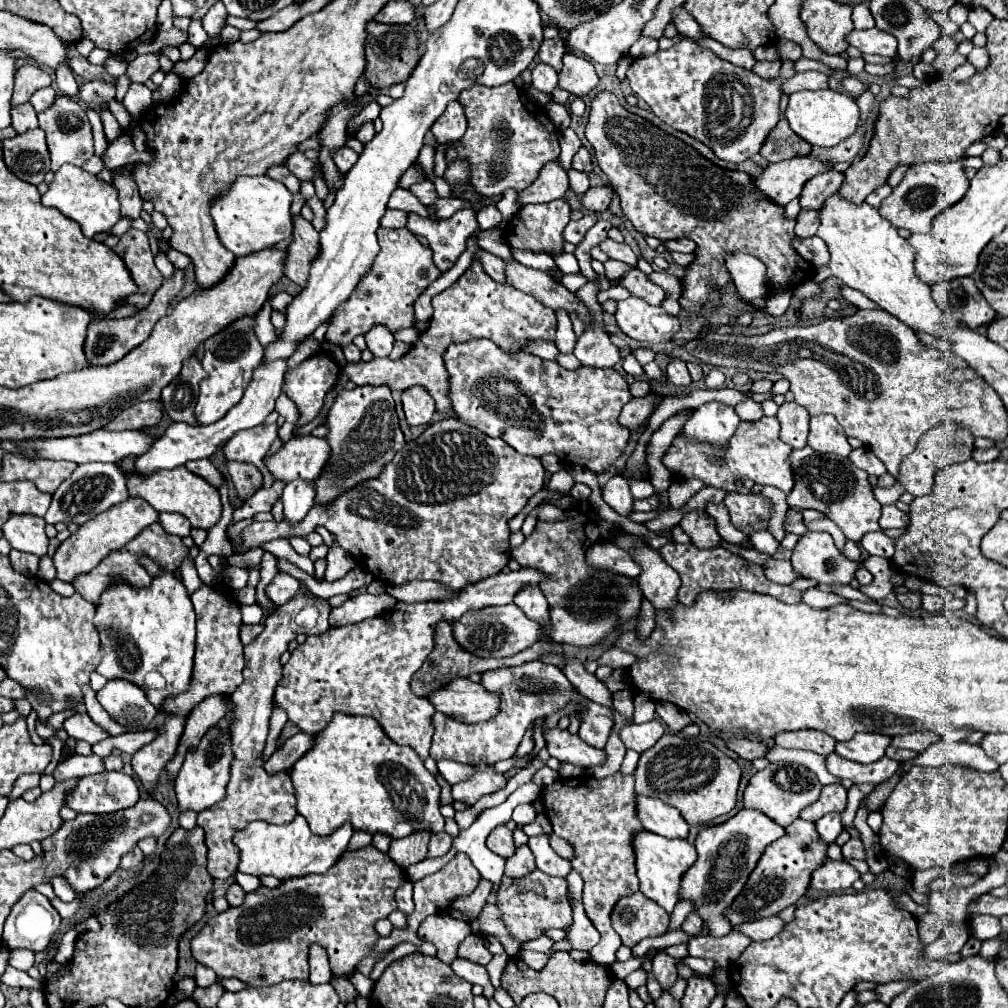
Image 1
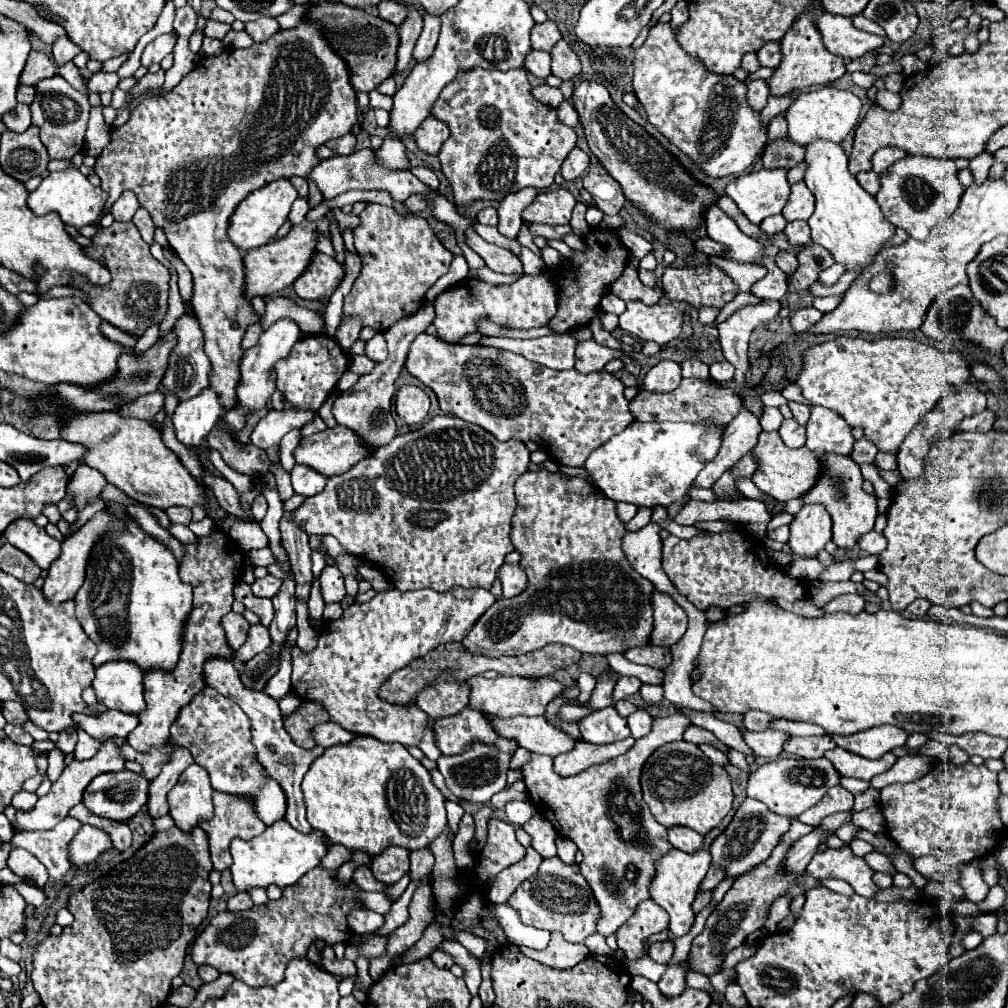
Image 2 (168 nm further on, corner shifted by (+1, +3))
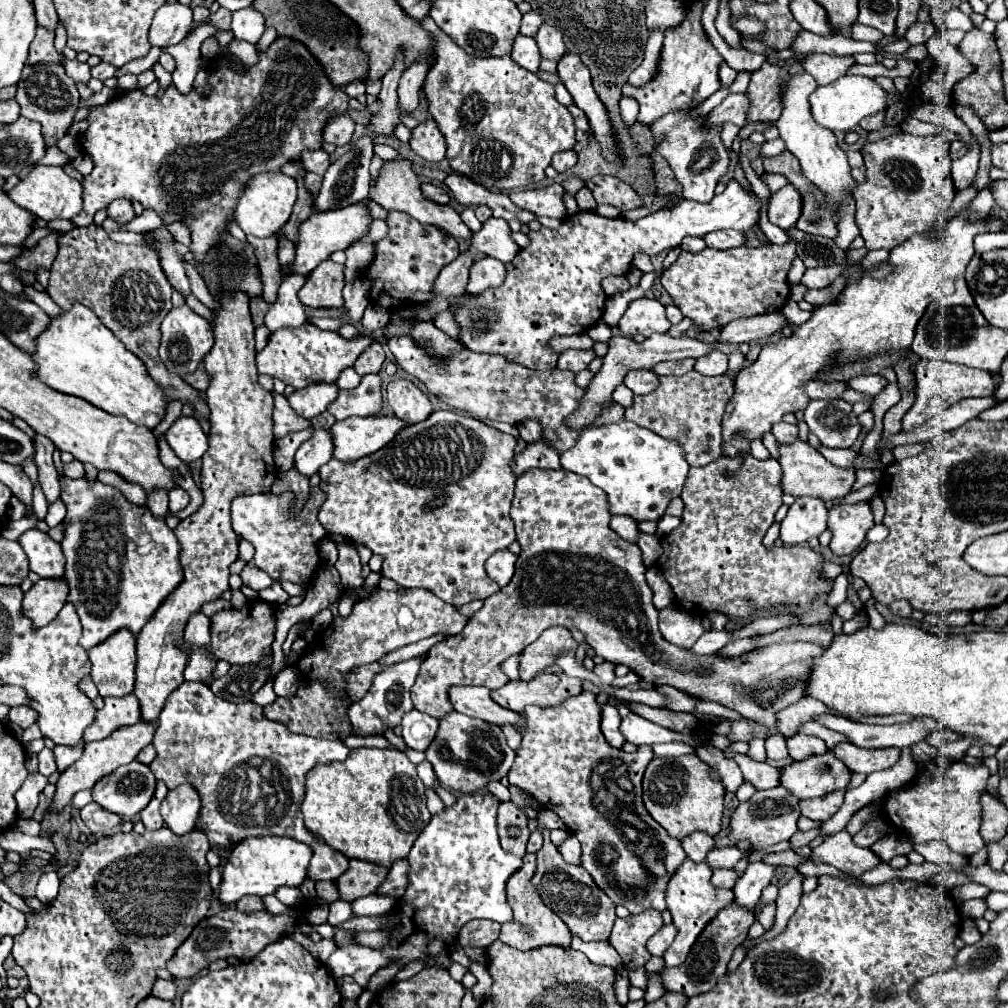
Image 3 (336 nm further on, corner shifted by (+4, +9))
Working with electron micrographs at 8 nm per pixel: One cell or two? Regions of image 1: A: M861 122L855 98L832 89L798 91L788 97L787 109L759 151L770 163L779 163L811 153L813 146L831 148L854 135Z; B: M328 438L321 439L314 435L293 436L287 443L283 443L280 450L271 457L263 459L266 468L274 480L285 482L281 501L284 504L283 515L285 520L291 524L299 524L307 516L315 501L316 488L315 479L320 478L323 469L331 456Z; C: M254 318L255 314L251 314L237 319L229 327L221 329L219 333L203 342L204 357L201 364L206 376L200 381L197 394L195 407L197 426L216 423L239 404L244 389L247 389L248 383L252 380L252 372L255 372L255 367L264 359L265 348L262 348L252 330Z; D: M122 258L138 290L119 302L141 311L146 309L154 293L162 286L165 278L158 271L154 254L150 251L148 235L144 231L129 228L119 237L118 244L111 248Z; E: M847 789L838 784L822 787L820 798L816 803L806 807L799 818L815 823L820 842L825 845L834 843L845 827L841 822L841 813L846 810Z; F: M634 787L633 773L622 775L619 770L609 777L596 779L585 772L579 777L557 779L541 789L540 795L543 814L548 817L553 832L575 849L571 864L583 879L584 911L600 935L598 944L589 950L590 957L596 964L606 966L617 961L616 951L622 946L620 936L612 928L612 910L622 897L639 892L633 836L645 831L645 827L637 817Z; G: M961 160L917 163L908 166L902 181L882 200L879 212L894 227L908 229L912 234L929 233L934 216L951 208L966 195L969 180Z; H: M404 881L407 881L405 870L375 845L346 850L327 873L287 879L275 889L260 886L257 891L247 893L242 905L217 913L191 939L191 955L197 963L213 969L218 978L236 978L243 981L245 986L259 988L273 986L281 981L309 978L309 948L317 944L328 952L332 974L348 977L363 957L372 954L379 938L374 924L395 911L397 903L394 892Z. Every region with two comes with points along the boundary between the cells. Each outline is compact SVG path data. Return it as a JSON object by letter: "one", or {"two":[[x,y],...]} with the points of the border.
{"A":{"two":[[782,117],[794,132],[813,145]]},"B":{"two":[[314,480],[294,479],[289,480],[285,484]]},"C":"one","D":"one","E":{"two":[[840,814],[838,812],[827,812],[815,824]]},"F":"one","G":"one","H":"one"}

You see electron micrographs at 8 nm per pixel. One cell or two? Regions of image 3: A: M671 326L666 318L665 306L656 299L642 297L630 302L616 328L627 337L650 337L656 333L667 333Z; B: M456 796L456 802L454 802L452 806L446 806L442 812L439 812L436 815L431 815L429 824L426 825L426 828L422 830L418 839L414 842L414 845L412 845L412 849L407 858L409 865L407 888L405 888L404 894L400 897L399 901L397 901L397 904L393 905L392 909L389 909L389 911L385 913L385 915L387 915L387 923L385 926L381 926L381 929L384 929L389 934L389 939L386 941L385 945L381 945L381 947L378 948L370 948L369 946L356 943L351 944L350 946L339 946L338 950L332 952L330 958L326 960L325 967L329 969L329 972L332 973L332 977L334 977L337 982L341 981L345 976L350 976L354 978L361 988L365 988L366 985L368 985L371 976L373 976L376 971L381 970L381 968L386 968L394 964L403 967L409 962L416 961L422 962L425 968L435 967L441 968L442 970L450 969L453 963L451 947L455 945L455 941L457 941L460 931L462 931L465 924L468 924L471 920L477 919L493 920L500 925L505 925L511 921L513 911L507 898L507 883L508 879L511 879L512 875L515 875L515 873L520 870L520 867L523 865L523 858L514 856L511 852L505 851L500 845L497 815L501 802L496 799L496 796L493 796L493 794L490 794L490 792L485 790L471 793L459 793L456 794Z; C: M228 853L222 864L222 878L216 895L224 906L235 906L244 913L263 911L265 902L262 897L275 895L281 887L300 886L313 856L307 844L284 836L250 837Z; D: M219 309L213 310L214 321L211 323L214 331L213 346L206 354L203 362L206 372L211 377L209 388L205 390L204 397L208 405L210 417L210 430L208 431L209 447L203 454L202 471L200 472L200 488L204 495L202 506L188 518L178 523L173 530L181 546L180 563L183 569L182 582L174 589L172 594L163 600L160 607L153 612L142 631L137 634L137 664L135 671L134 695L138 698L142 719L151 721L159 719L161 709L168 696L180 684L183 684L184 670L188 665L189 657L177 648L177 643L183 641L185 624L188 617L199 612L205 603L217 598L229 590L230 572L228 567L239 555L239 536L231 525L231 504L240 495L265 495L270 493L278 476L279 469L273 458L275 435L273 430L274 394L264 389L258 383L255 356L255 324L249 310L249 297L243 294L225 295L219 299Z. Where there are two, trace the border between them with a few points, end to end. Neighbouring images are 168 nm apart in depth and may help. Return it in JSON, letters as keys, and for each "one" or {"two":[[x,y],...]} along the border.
{"A":"one","B":"one","C":{"two":[[261,897],[255,894],[244,895],[235,905]]},"D":"one"}

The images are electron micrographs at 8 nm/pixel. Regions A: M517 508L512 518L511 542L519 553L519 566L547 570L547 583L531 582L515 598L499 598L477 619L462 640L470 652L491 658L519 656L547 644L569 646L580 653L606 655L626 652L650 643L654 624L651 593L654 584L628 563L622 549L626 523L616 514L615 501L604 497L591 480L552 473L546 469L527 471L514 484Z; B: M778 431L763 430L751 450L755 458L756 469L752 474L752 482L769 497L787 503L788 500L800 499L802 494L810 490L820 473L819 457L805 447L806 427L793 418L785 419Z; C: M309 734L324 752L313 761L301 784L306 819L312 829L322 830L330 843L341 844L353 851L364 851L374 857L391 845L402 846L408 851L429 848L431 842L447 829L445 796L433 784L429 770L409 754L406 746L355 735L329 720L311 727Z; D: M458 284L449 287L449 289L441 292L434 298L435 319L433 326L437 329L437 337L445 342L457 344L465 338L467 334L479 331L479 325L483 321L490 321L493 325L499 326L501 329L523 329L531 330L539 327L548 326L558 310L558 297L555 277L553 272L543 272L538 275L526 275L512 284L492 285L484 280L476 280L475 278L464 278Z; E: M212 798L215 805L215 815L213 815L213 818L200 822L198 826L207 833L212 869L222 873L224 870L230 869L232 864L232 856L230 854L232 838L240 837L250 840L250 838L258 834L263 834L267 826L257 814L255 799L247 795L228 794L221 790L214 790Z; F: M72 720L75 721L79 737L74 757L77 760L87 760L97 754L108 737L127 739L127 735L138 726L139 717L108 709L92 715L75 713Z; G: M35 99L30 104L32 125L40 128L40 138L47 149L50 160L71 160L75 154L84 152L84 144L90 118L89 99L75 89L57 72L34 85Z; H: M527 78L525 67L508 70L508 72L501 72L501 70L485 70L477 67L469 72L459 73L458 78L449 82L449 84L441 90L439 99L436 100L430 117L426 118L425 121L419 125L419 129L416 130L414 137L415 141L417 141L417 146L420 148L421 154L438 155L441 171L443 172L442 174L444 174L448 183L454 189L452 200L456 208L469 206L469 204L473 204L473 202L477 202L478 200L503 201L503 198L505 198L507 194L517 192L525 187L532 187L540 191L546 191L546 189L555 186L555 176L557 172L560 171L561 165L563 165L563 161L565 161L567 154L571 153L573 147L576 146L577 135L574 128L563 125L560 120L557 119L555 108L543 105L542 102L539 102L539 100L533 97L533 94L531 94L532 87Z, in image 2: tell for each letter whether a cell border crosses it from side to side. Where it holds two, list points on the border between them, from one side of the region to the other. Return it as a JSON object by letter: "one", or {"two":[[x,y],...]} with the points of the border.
{"A":"one","B":{"two":[[778,431],[778,436],[787,446],[794,448],[804,447]]},"C":{"two":[[355,735],[344,743],[336,743],[324,749]]},"D":"one","E":"one","F":{"two":[[77,729],[84,729],[93,738],[104,738],[106,740]]},"G":"one","H":{"two":[[431,115],[443,121],[449,131],[448,136],[438,149],[438,154]]}}

